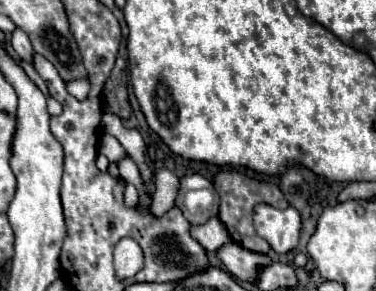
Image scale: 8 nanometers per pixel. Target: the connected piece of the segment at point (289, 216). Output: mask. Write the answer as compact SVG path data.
M258 204L254 208L254 228L276 254L286 254L298 244L300 214L292 206L278 210L268 204Z

